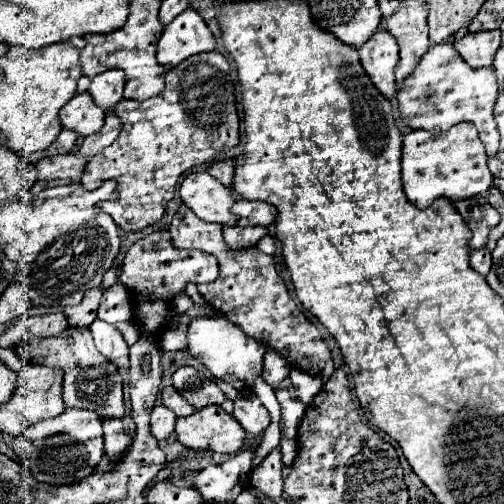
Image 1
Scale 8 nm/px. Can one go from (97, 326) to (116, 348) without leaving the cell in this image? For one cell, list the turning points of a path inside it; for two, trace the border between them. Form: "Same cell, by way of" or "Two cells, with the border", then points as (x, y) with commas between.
Same cell, by way of (116, 341)

